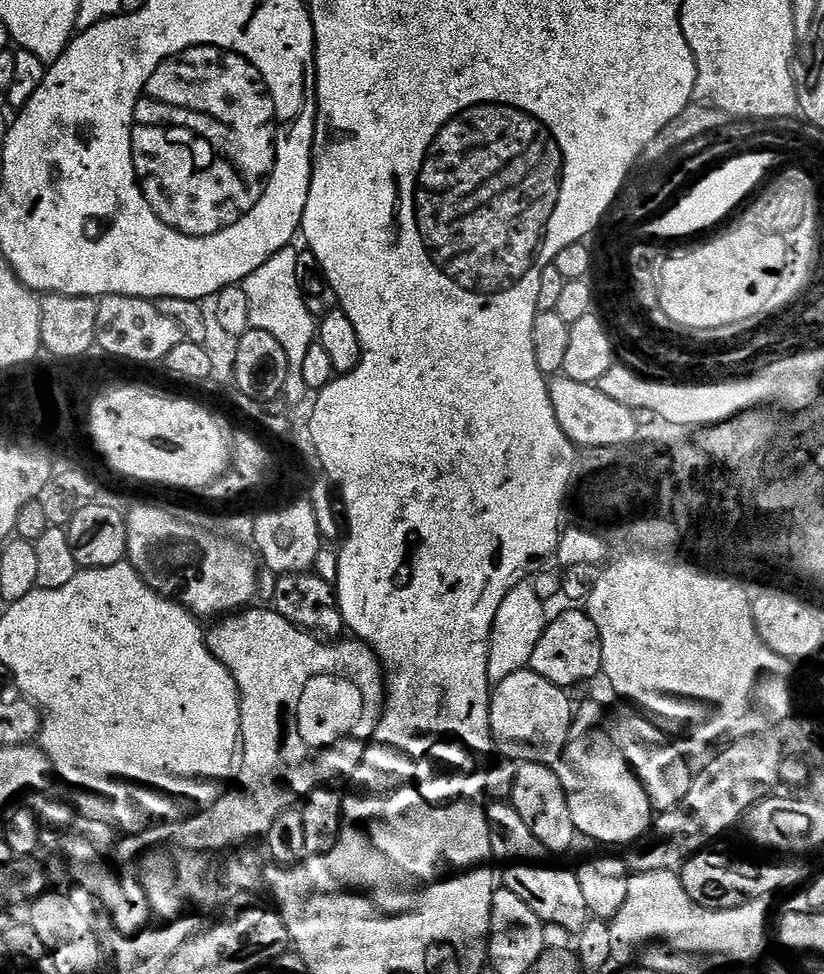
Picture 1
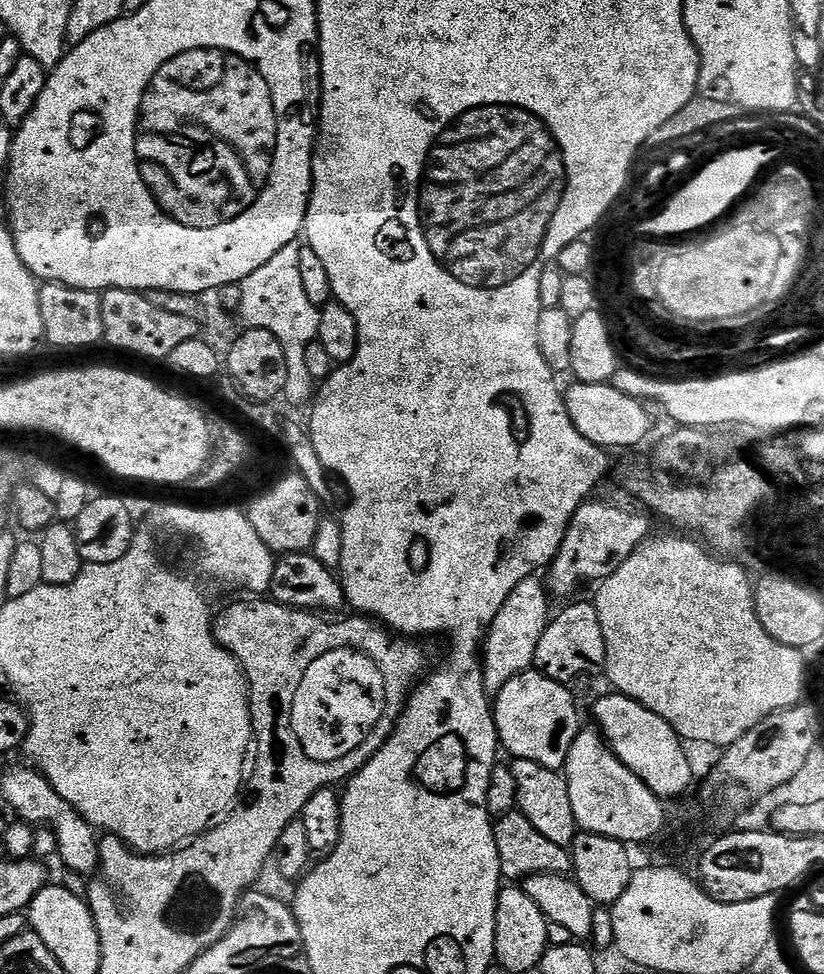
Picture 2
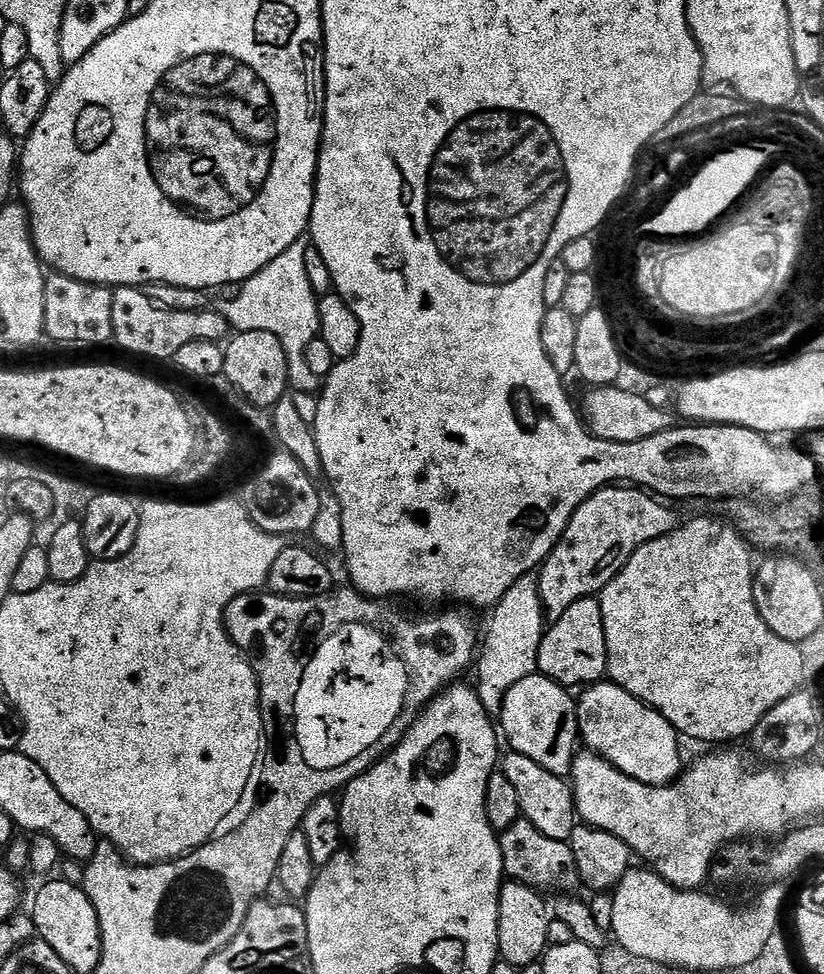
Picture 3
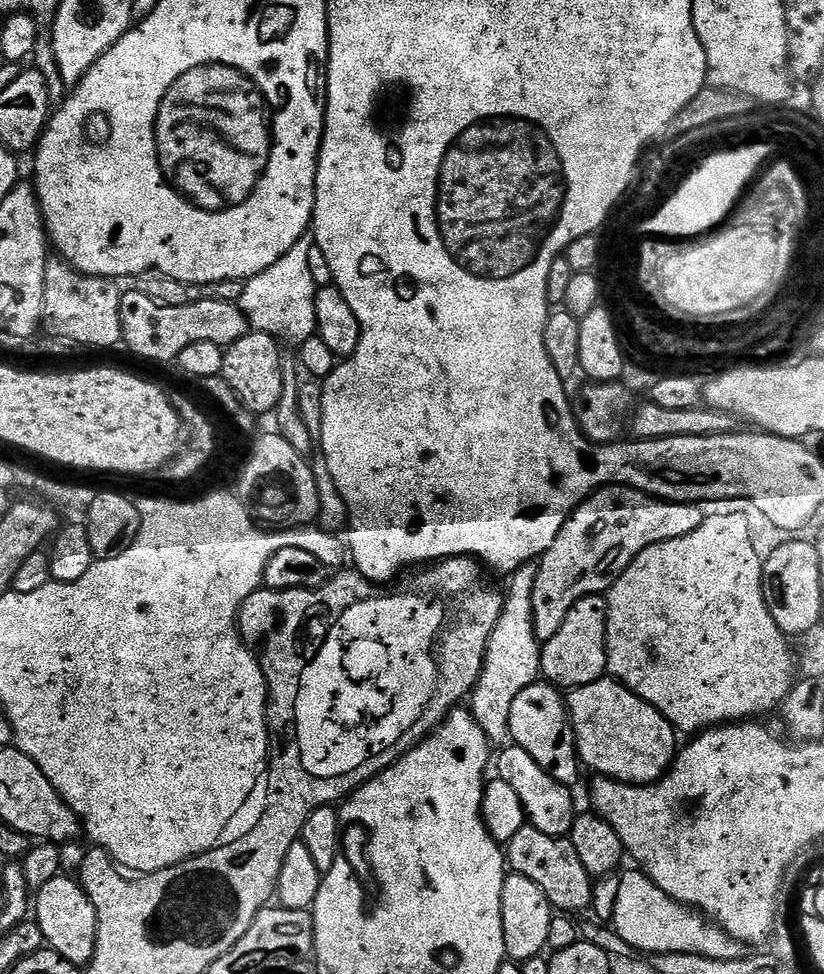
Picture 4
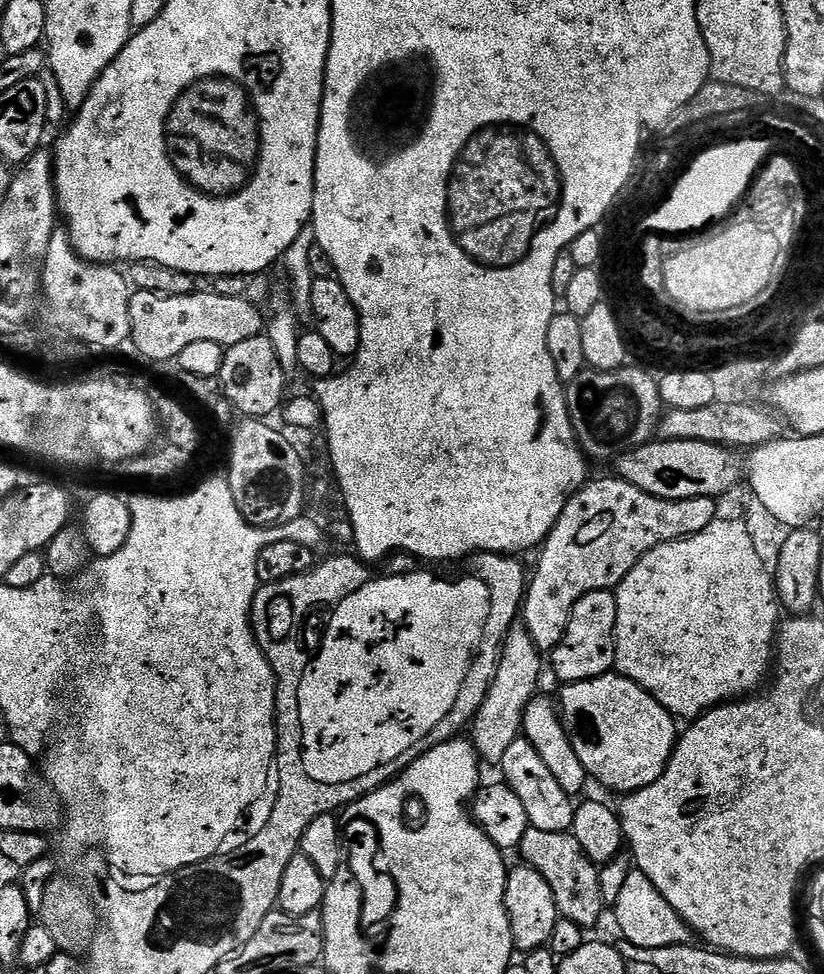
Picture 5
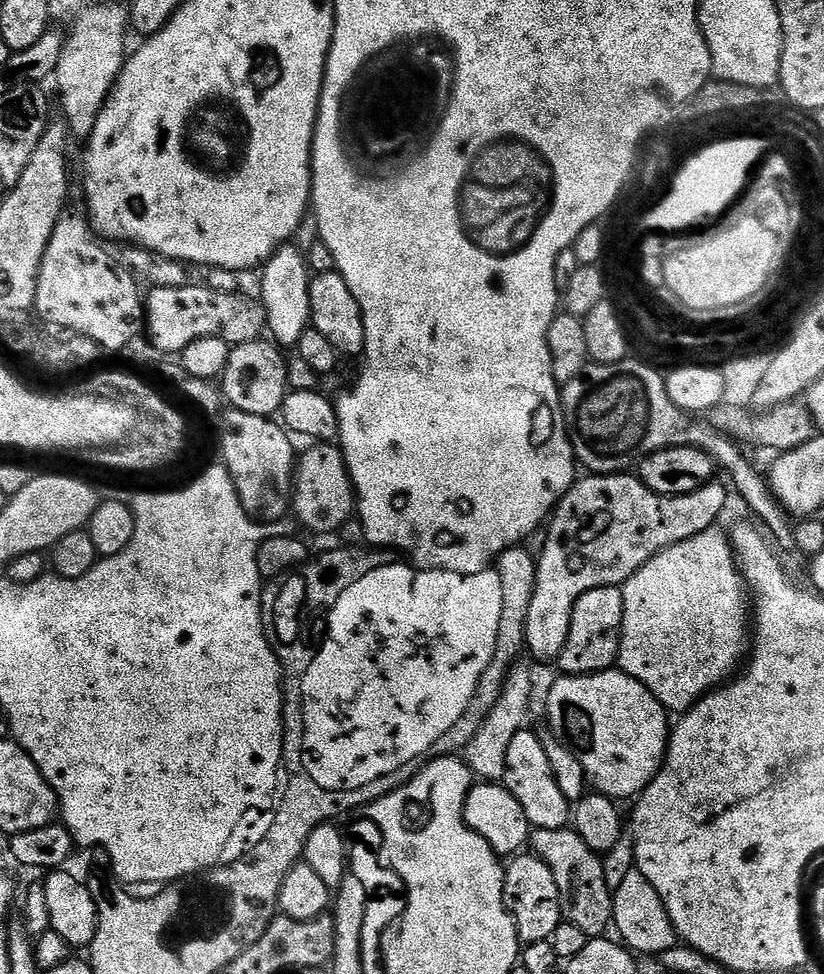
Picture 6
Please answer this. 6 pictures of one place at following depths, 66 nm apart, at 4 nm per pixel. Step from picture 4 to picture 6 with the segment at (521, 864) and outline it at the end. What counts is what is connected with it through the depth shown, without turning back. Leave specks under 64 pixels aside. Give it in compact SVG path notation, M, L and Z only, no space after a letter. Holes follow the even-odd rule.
M571 828L558 830L535 829L530 836L530 848L535 855L550 866L550 874L554 874L554 882L560 891L560 911L567 923L578 926L582 934L590 938L600 938L607 928L613 927L612 898L614 892L607 888L603 873L601 853L590 850L582 838Z

